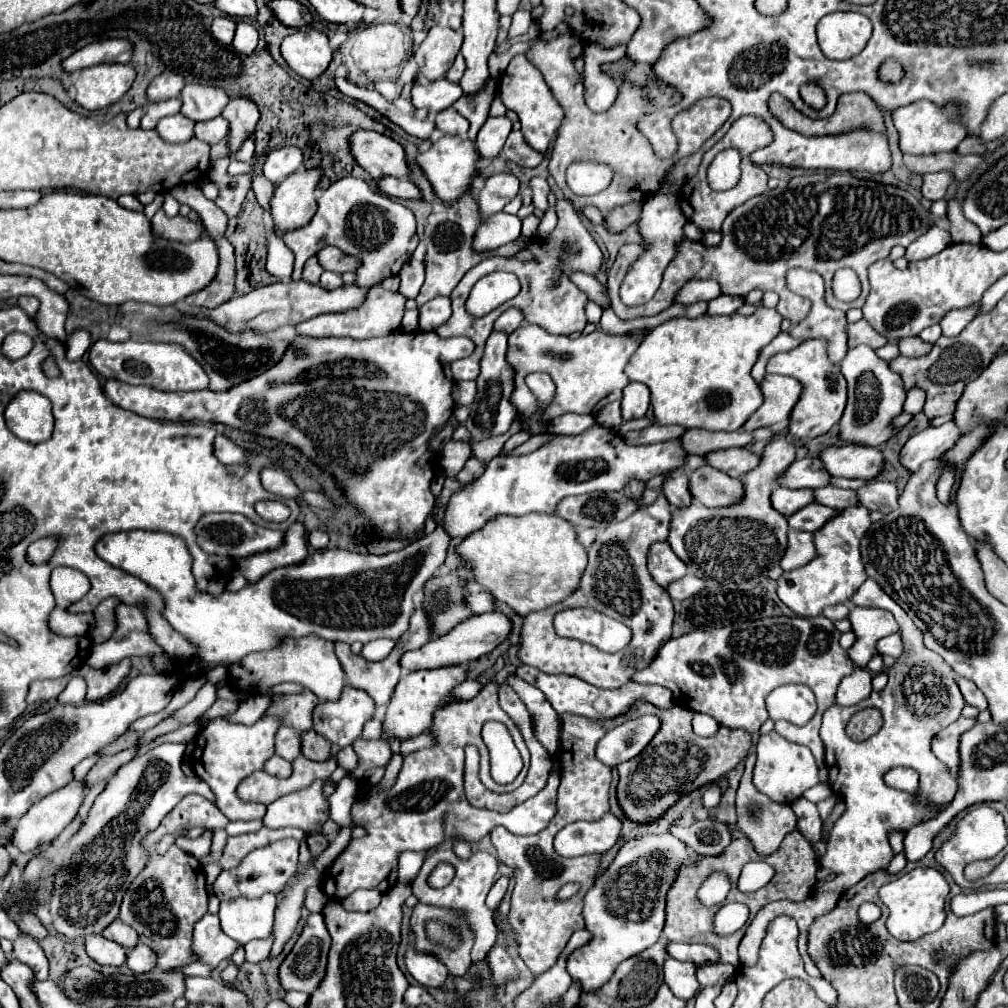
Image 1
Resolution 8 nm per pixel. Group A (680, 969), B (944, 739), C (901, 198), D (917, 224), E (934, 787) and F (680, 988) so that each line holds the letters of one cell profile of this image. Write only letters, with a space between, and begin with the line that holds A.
A F
B
C D
E

